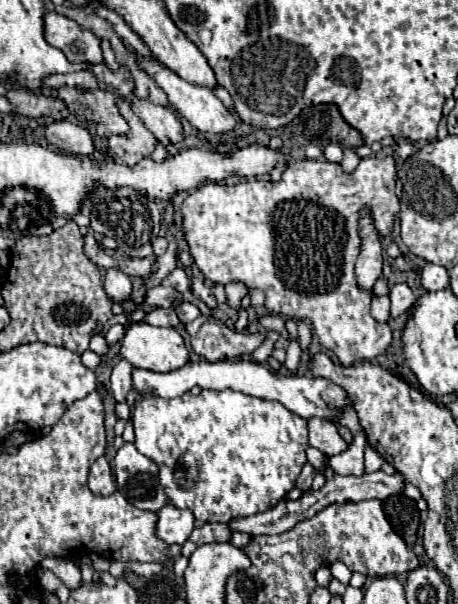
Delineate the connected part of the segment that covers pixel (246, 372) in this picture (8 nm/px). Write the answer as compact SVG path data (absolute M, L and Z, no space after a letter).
M233 359L233 361L189 361L185 363L185 367L179 367L175 371L169 373L155 373L155 371L143 371L143 369L133 369L133 389L141 395L151 393L151 395L159 395L159 397L179 397L187 391L191 391L195 385L199 385L201 389L211 389L211 391L225 391L225 389L233 389L233 391L241 391L245 395L253 395L259 399L273 399L279 401L281 405L285 405L289 411L297 413L299 417L323 417L323 419L331 419L337 409L345 403L349 403L347 393L327 381L327 379L315 379L315 377L301 377L301 375L279 375L273 369L269 369L263 363L257 363L253 359Z

